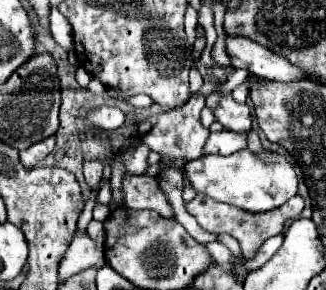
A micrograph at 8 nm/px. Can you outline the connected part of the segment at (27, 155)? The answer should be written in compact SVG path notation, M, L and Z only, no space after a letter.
M52 136L52 138L46 138L46 140L42 140L42 142L36 142L36 144L30 146L28 150L20 152L22 164L26 164L26 168L34 168L40 160L44 160L44 158L50 154L50 150L54 148L54 144L56 144L56 140L54 140L54 136Z

